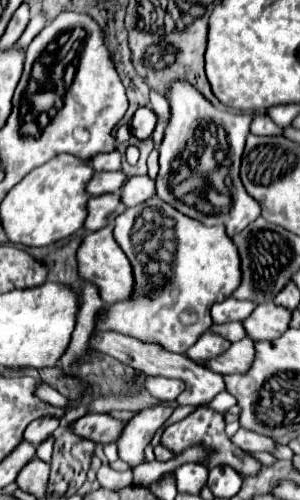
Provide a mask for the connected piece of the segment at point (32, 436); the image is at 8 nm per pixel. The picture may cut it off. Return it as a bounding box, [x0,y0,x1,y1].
[23,416,59,446]

